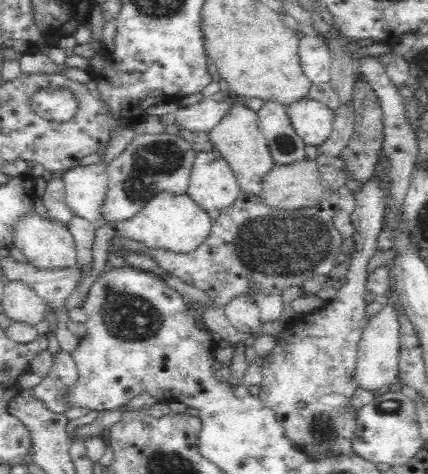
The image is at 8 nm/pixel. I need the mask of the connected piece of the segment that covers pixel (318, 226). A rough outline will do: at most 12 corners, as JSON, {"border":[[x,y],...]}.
{"border":[[239,191],[190,253],[122,235],[216,307],[253,294],[278,321],[284,288],[340,271],[339,192],[265,207]]}

